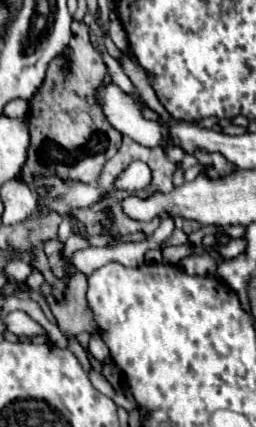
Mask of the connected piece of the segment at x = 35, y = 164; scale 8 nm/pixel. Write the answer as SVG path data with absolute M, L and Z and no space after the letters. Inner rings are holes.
M82 20L72 22L70 48L74 50L74 54L68 72L62 72L62 60L54 58L48 66L40 90L30 100L28 124L32 138L28 148L28 162L18 176L30 188L32 174L54 174L60 178L94 184L106 160L110 160L122 144L122 134L108 124L94 100L94 92L106 76L106 66L96 48L92 46L88 26Z

